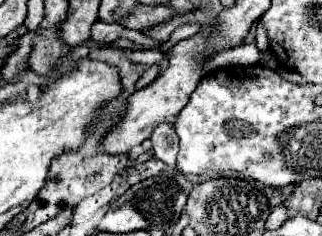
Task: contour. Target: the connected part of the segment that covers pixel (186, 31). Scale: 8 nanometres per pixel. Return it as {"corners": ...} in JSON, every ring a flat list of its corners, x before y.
{"corners":[[184,24,179,26,171,35,171,39,167,42,163,43,160,46,160,50,164,52,168,52,175,44,179,41,190,38,191,36,195,35,197,32,200,31,201,26,199,24]]}

